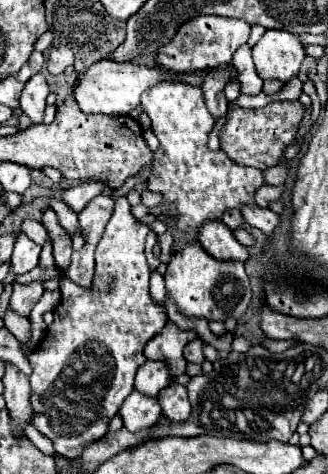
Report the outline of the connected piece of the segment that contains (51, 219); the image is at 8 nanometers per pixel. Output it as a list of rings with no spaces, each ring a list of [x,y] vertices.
[[[46,210],[42,224],[48,228],[48,234],[54,244],[54,260],[60,270],[66,270],[70,266],[70,256],[72,256],[72,238],[70,234],[58,224],[54,210]]]

